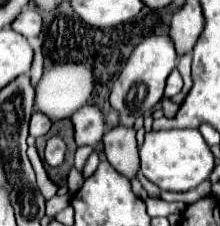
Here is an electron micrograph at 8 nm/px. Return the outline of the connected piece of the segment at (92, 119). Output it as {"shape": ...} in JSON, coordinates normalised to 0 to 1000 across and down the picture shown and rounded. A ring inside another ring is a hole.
{"shape":[[[436,469],[364,478],[327,522],[336,619],[355,646],[436,646],[473,602],[473,504]]]}

